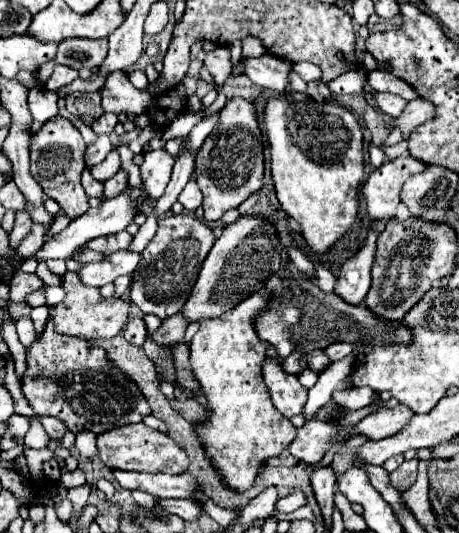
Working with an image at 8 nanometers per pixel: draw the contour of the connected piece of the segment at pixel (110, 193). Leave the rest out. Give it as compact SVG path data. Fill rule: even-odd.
M118 170L112 178L108 178L108 180L104 182L104 196L106 196L106 198L114 198L114 196L118 196L126 186L128 186L128 174L126 174L124 170Z

